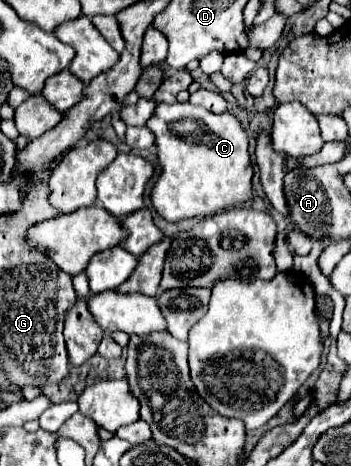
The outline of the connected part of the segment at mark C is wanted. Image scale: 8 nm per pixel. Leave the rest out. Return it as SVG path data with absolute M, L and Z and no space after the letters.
M158 103L146 127L156 137L160 175L150 193L152 205L166 221L214 215L252 197L248 135L228 113L216 115L190 103Z

